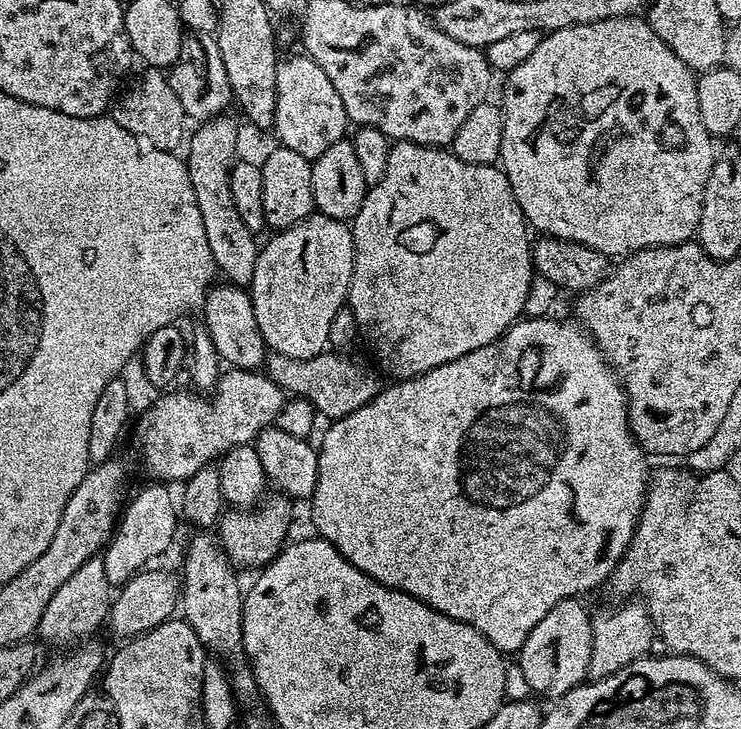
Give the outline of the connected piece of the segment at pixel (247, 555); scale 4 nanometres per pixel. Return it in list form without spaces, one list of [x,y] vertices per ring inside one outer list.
[[[283,494],[272,495],[276,496],[265,495],[253,507],[225,511],[218,521],[220,545],[224,547],[224,552],[233,565],[241,569],[242,567],[253,568],[253,570],[263,568],[280,553],[289,539],[287,536],[288,527],[292,524],[293,501]]]

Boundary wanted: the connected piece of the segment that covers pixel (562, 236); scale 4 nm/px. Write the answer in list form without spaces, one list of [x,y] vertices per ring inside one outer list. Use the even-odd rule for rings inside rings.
[[[635,15],[619,16],[602,22],[590,22],[582,26],[570,26],[566,30],[547,33],[541,39],[538,50],[522,62],[514,71],[507,73],[504,84],[502,111],[502,146],[499,167],[506,174],[514,190],[514,198],[522,210],[525,220],[537,233],[553,236],[555,240],[578,242],[590,246],[609,258],[623,258],[643,248],[657,248],[671,244],[687,244],[697,235],[699,220],[702,218],[703,195],[712,164],[717,153],[712,153],[714,137],[703,125],[698,108],[697,73],[688,67],[648,24],[647,19]]]

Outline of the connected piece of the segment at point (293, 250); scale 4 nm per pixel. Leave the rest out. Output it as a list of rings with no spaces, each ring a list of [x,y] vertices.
[[[313,214],[293,228],[277,231],[273,236],[276,237],[256,253],[254,278],[250,285],[258,330],[271,351],[302,360],[314,358],[329,347],[330,322],[334,322],[334,314],[345,307],[348,299],[348,287],[354,270],[351,227],[343,220]]]

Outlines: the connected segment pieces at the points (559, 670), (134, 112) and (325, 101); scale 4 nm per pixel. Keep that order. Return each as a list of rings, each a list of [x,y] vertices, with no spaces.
[[[576,598],[558,602],[558,606],[554,606],[554,610],[550,610],[534,630],[530,630],[530,638],[526,638],[520,648],[518,663],[536,696],[559,698],[585,683],[591,658],[592,617],[589,609],[584,609],[580,603]]]
[[[147,69],[144,72],[121,91],[113,105],[112,117],[135,139],[135,145],[143,153],[177,151],[180,142],[183,143],[184,124],[187,121],[182,102],[161,69]]]
[[[307,54],[299,55],[293,60],[281,59],[278,63],[278,94],[272,128],[280,139],[277,140],[279,147],[294,150],[302,154],[302,158],[313,161],[329,146],[334,146],[334,142],[345,139],[350,121],[346,106],[342,106],[342,98],[338,98],[338,90],[334,90],[322,66]]]

